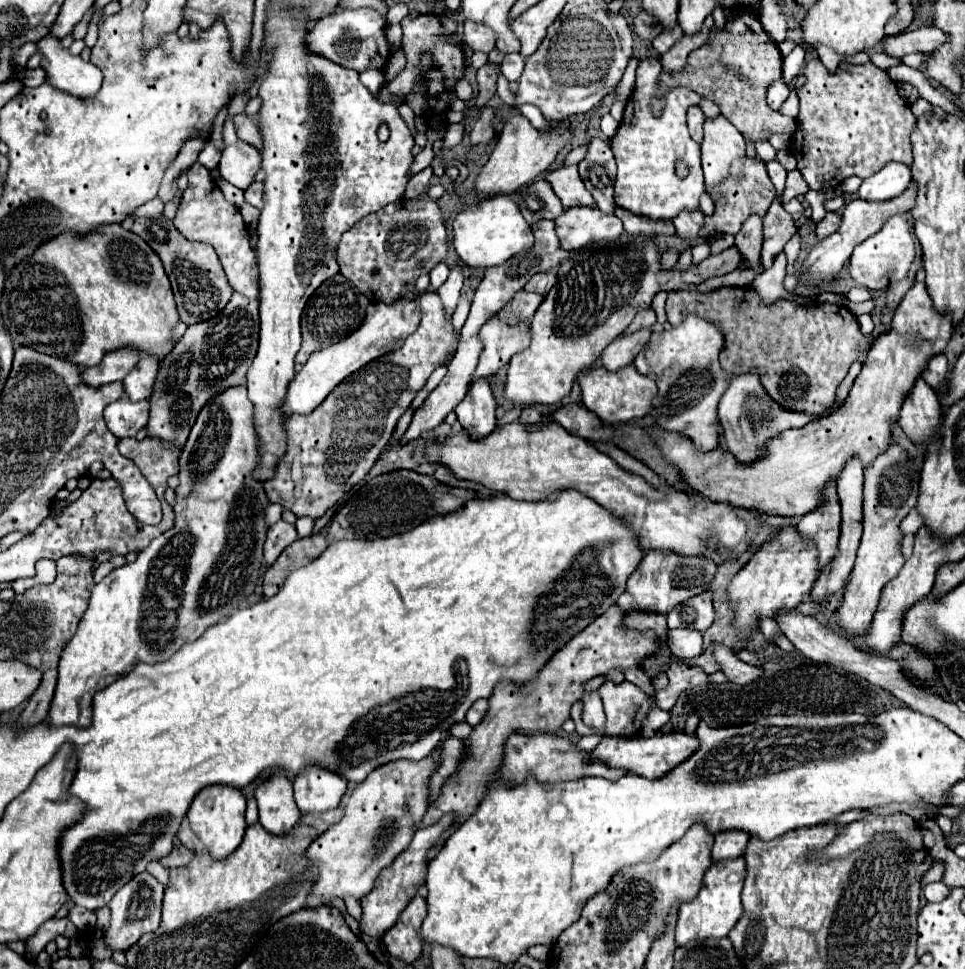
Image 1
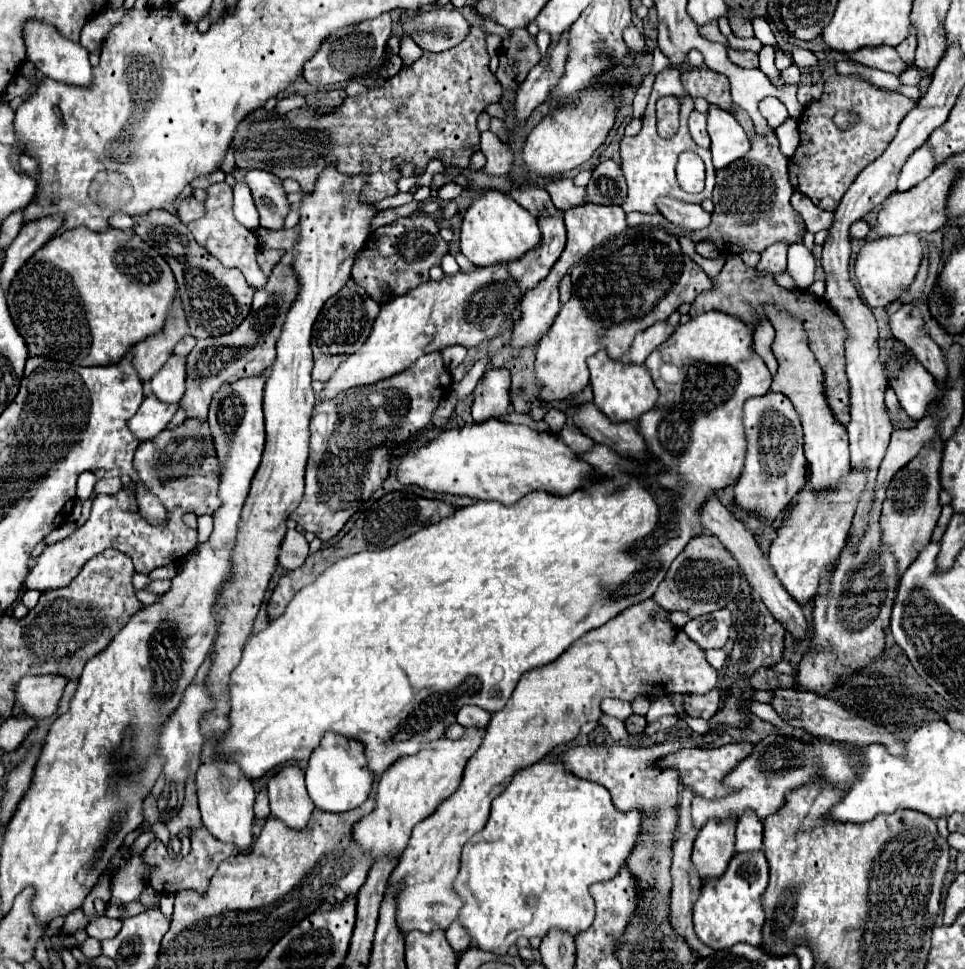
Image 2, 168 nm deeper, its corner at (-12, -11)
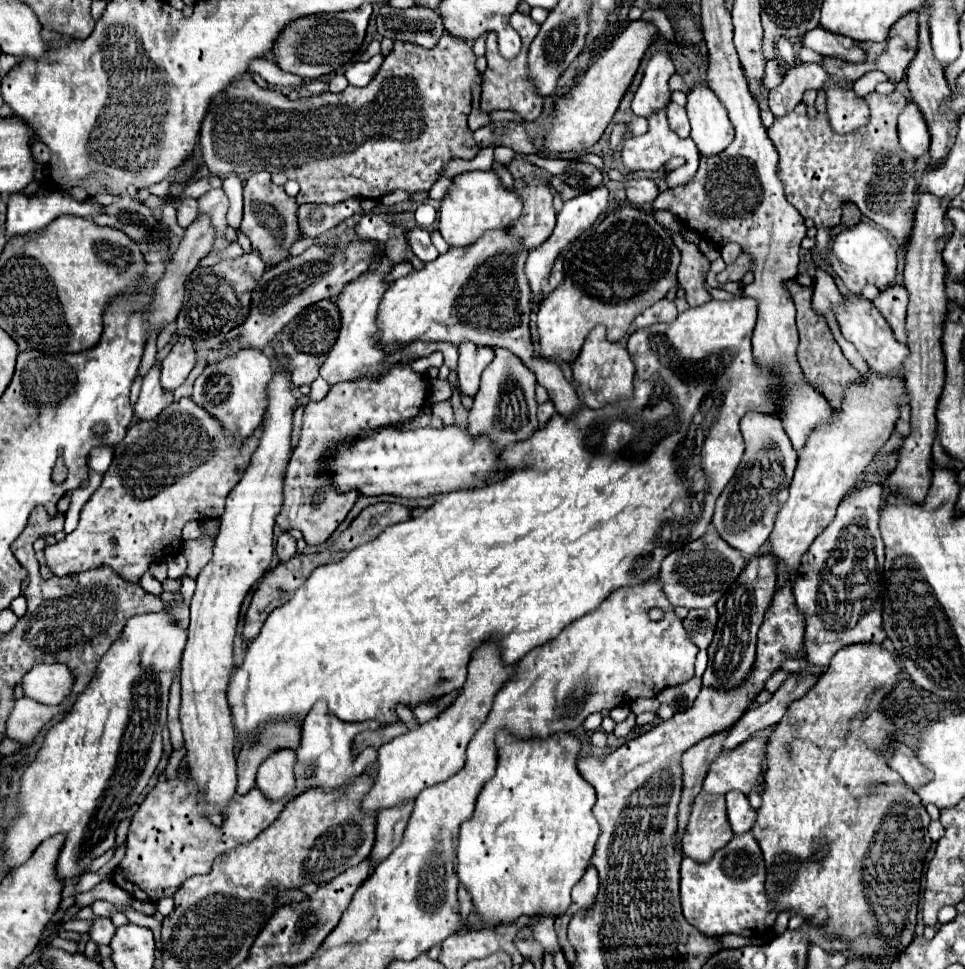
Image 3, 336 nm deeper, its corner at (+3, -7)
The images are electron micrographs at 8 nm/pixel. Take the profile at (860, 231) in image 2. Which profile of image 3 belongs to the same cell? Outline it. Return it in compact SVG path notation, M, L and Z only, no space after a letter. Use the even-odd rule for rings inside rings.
M850 202L842 204L842 226L856 226L860 222L860 218L862 218L862 214L856 208L856 204L850 204Z

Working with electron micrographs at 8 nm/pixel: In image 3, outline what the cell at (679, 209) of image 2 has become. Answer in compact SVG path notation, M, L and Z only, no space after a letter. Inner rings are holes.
M628 178L624 180L624 186L626 186L628 200L638 206L642 206L644 202L654 202L656 196L660 194L656 182L648 178Z

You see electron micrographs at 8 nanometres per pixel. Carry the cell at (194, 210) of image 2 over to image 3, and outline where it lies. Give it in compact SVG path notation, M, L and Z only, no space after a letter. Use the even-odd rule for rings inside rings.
M182 198L178 202L178 224L186 230L198 216L198 200L196 198Z

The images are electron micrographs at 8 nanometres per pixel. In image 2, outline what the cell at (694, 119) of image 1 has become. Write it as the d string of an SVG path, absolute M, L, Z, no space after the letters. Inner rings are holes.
M697 110L691 112L689 116L689 132L697 146L709 148L709 134L707 134L707 114L701 114Z

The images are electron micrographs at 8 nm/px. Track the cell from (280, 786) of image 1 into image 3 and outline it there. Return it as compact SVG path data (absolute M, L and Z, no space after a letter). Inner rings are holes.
M276 750L260 764L256 786L264 792L264 796L268 796L268 800L282 800L292 792L294 764L296 764L294 750Z

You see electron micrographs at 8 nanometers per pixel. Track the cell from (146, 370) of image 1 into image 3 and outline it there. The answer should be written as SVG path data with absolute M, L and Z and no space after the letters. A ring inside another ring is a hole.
M180 336L172 346L172 352L162 360L160 382L166 390L176 390L192 372L196 364L196 348L192 338Z

